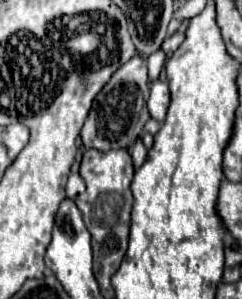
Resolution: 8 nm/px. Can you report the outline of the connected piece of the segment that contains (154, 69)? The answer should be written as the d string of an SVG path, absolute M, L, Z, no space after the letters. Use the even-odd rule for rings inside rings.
M156 51L156 53L152 53L150 57L148 57L148 75L150 75L150 81L154 81L154 79L158 79L158 75L160 75L160 71L162 71L162 67L164 67L164 53L162 51Z

